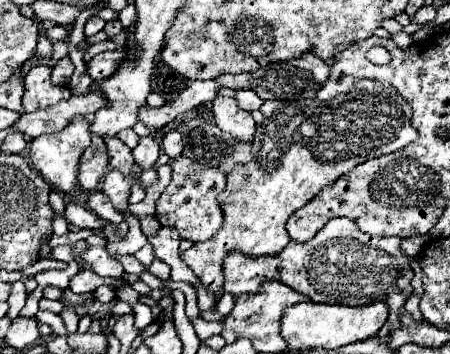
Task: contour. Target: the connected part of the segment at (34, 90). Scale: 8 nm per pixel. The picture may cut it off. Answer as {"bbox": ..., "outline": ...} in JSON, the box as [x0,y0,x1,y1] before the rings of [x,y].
{"bbox":[22,65,68,111],"outline":[[[38,65],[24,79],[24,97],[22,105],[26,111],[36,111],[38,107],[50,107],[68,97],[66,89],[56,87],[50,81],[50,71],[44,65]]]}

